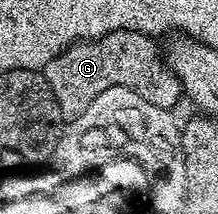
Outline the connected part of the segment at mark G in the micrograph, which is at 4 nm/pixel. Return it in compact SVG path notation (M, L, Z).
M109 32L96 40L71 44L65 48L44 69L60 114L64 118L78 116L109 88L127 88L140 94L144 102L152 102L152 106L177 109L178 99L184 96L182 83L154 44L157 43L142 32Z

